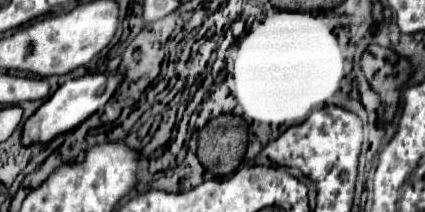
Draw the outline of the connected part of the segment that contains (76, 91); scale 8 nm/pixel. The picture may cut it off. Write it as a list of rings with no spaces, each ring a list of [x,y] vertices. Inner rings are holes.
[[[86,74],[82,78],[74,78],[68,80],[66,84],[62,84],[52,98],[44,100],[44,104],[24,122],[22,128],[22,138],[20,144],[22,146],[32,146],[32,144],[46,144],[50,140],[54,140],[60,134],[66,134],[70,130],[74,130],[80,122],[84,122],[88,116],[92,116],[96,110],[104,108],[104,104],[112,98],[112,94],[116,92],[116,88],[120,86],[122,76],[118,74]]]

